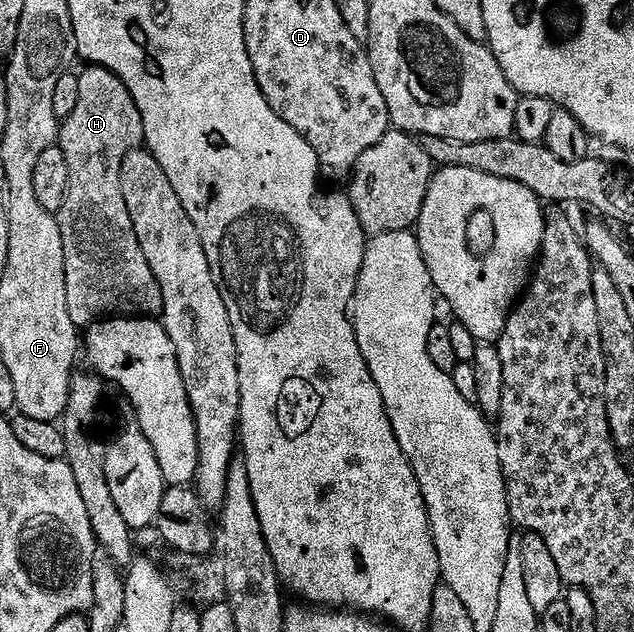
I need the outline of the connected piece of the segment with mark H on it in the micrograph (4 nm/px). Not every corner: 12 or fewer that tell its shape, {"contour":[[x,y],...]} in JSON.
{"contour":[[79,74],[57,145],[69,316],[159,316],[121,164],[144,145],[129,88]]}

